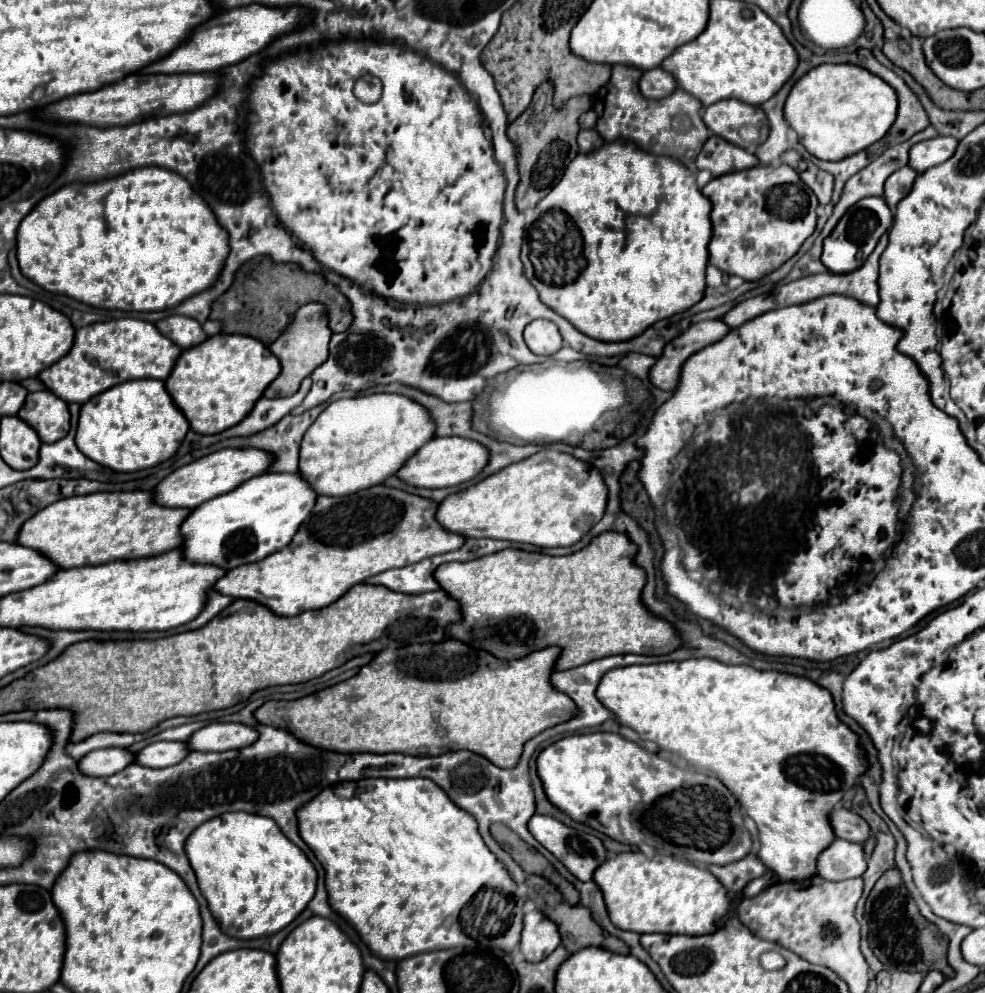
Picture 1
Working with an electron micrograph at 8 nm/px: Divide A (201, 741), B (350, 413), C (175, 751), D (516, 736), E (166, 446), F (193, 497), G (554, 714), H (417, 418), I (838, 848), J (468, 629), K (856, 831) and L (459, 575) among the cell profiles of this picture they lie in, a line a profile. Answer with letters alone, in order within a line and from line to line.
A
B H
C
D G
E
F
I
J L
K

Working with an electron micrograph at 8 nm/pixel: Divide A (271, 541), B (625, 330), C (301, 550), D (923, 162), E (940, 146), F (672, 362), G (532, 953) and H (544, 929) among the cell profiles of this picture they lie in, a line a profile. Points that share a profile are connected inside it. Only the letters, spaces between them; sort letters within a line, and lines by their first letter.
A
B
C
D E
F
G H

